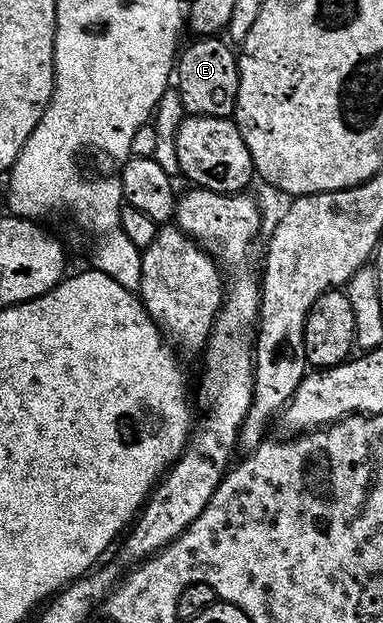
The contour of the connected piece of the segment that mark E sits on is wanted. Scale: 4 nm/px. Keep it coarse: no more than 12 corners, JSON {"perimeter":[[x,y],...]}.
{"perimeter":[[221,37],[181,55],[175,83],[189,115],[230,118],[239,55]]}

